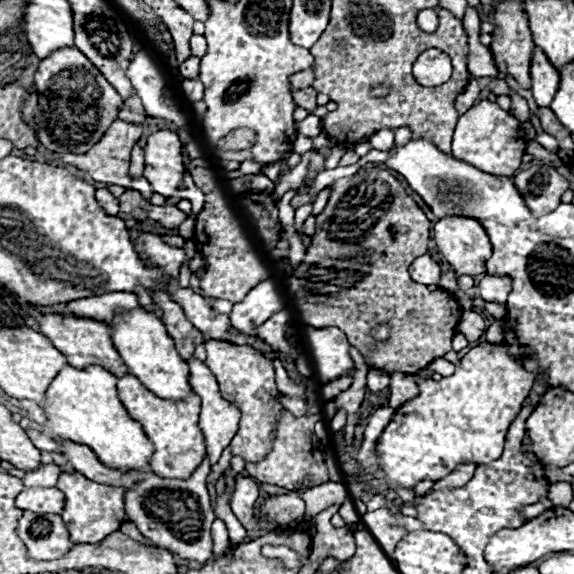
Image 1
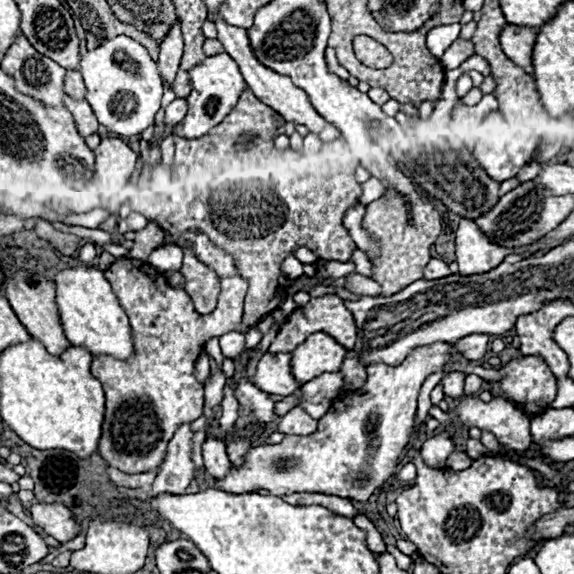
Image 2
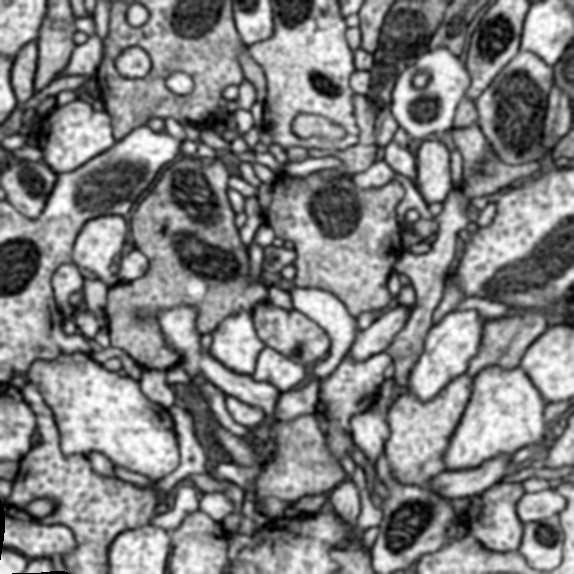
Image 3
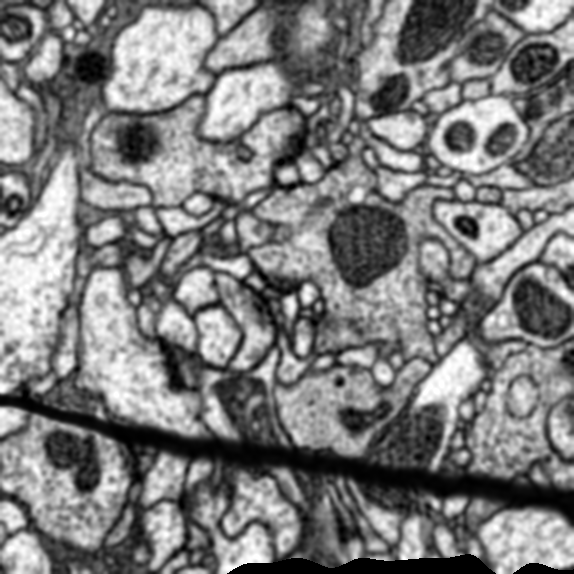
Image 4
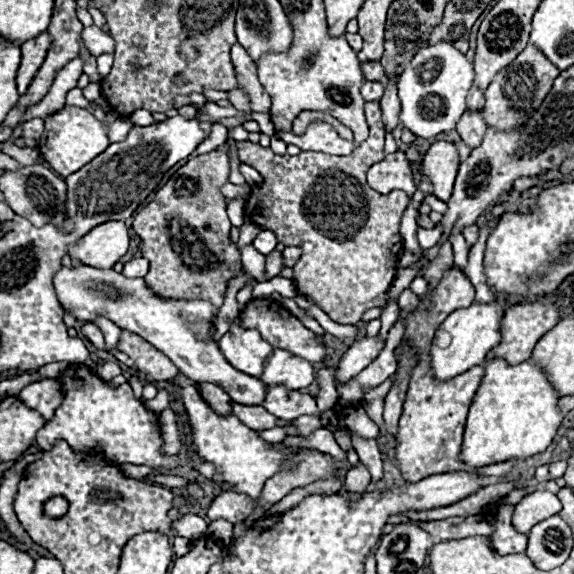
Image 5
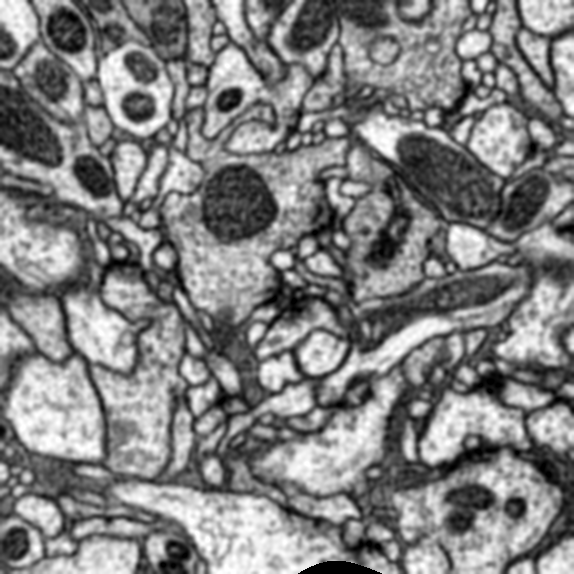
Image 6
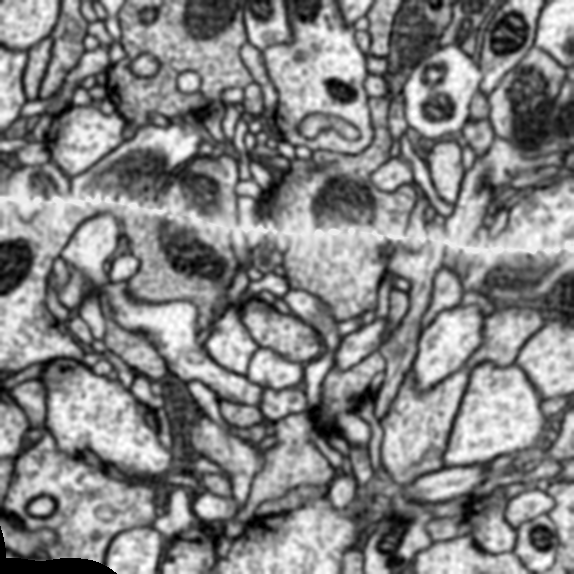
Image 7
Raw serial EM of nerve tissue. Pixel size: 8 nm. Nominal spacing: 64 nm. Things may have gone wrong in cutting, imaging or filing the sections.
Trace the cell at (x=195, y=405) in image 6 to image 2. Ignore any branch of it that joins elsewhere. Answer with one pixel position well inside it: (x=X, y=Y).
(x=214, y=392)

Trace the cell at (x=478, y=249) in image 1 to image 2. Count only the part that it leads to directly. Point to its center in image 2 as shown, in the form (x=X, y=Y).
(x=476, y=255)

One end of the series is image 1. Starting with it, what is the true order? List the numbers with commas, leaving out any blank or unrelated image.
1, 3, 7, 5, 6, 4, 2

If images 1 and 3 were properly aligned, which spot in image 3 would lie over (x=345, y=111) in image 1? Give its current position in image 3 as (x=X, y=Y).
(x=212, y=103)

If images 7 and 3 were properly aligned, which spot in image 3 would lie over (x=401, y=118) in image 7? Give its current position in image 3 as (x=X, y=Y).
(x=392, y=118)

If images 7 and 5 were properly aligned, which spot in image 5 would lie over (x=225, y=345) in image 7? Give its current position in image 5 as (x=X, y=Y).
(x=234, y=345)

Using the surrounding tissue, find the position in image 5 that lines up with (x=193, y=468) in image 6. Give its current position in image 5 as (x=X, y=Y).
(x=380, y=468)

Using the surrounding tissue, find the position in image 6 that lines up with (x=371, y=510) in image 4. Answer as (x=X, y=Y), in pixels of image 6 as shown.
(x=539, y=219)

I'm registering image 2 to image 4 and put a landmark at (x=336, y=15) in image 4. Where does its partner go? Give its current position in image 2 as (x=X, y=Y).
(x=18, y=223)

